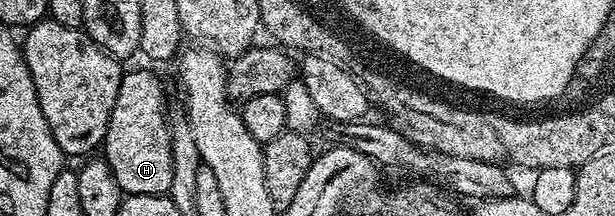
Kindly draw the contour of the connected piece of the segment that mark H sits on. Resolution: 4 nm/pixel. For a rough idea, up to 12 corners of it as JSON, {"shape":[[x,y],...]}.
{"shape":[[121,78],[103,158],[122,193],[171,186],[161,80]]}

